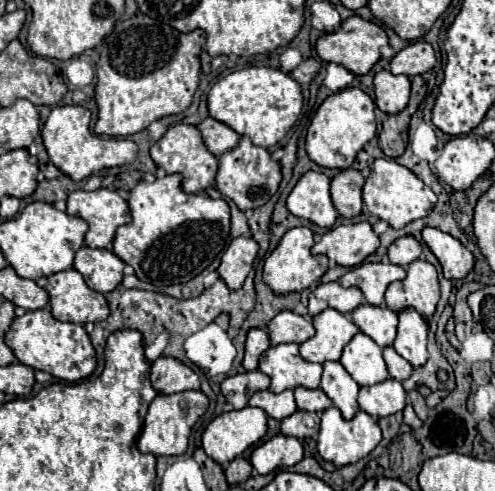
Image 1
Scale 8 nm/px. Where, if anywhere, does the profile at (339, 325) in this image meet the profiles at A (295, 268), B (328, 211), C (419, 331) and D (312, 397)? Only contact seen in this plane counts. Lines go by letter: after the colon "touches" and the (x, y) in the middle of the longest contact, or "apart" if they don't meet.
A: apart
B: apart
C: apart
D: apart

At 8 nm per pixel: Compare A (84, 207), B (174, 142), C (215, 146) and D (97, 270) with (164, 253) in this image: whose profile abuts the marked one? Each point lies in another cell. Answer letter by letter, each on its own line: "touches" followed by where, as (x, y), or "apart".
A: touches (124, 223)
B: touches (180, 183)
C: apart
D: touches (119, 257)

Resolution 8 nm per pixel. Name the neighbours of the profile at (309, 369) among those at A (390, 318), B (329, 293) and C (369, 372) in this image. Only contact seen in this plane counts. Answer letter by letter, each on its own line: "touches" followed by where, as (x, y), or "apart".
A: apart
B: apart
C: apart

